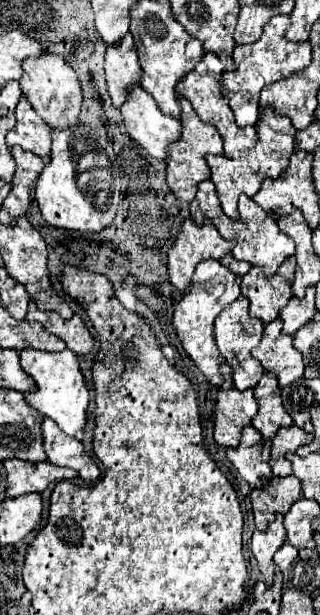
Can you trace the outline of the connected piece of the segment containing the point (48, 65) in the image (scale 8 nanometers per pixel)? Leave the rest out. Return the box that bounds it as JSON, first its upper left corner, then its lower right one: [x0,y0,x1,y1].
[20,54,82,128]

